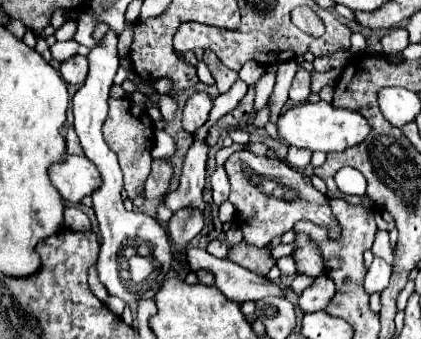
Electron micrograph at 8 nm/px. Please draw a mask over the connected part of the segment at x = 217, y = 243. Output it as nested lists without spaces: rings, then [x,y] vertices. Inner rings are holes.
[[[212,240],[206,250],[216,258],[226,258],[228,256],[228,244],[222,242],[222,240]]]

